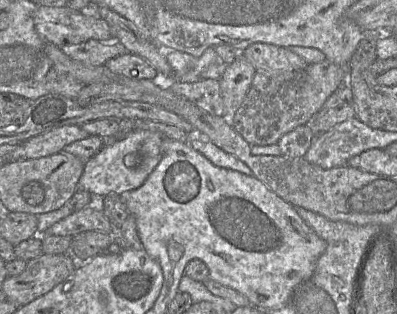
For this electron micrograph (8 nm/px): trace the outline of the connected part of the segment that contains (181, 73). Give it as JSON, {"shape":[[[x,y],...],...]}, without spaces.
{"shape":[[[216,47],[207,48],[199,58],[177,50],[164,52],[165,58],[172,68],[172,79],[179,82],[195,82],[210,65],[220,61]]]}

